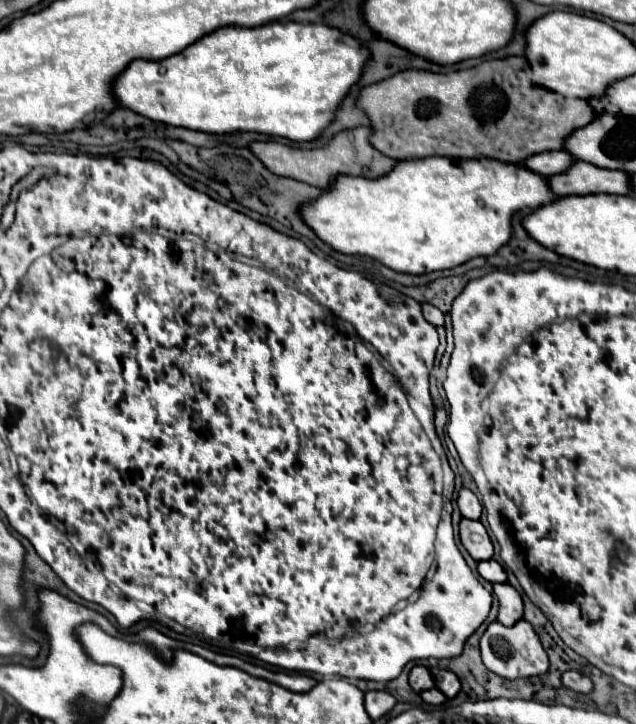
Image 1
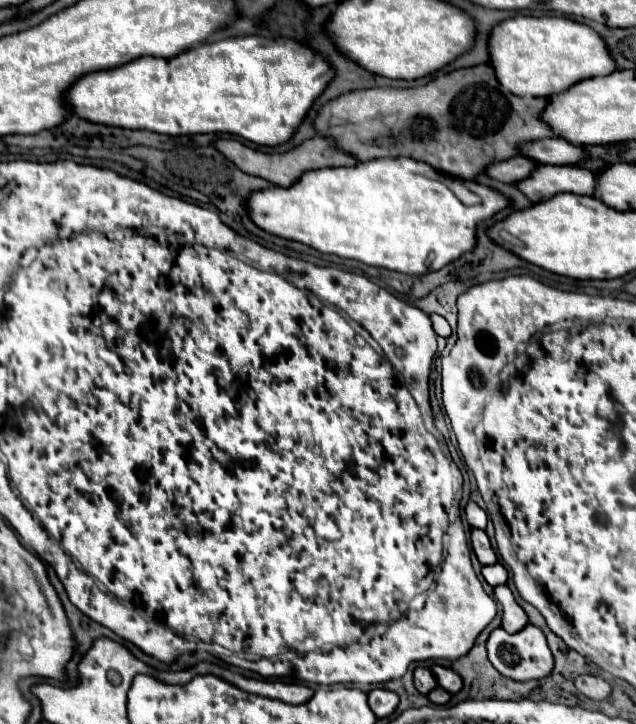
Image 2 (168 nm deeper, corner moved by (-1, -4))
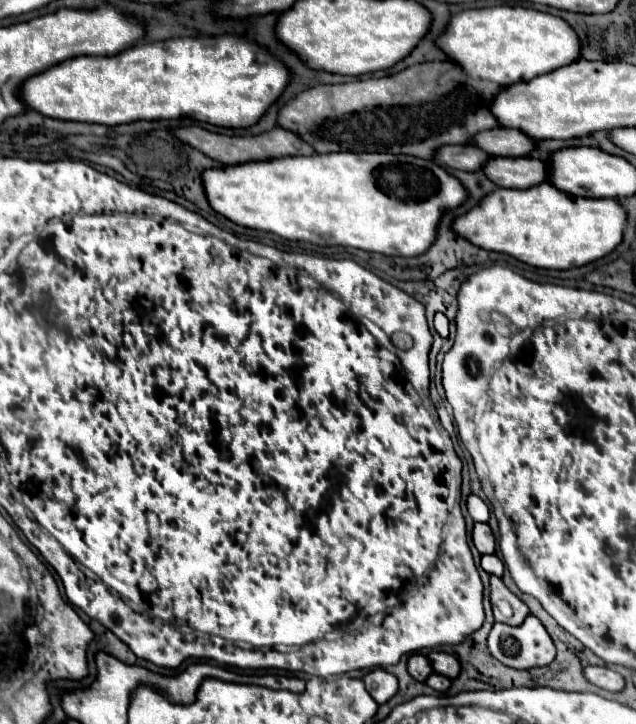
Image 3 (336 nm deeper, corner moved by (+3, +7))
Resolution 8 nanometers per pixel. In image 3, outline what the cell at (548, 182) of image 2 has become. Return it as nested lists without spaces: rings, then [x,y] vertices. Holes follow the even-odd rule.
[[[490,158],[490,162],[484,166],[486,176],[496,182],[502,188],[532,188],[548,180],[548,164],[536,158]]]

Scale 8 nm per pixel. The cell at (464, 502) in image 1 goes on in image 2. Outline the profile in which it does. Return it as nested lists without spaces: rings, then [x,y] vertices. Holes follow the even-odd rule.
[[[470,501],[470,503],[466,505],[466,519],[468,519],[470,527],[476,527],[476,529],[486,529],[486,521],[488,521],[486,511],[484,511],[484,509],[480,509],[474,501]]]

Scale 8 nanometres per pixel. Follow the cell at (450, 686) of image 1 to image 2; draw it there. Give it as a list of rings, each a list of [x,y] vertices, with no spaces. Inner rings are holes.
[[[434,665],[432,671],[434,671],[434,677],[438,679],[438,685],[444,687],[446,691],[458,693],[462,689],[462,679],[456,671],[452,671],[448,667],[442,667],[442,665]]]

